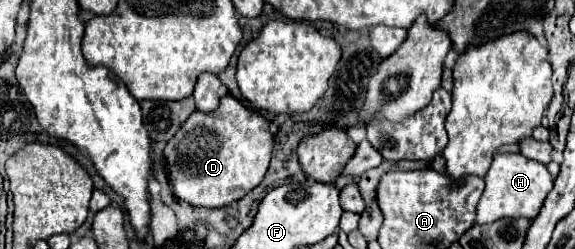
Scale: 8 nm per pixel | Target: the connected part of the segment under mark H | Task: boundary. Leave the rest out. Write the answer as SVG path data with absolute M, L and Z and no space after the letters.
M496 154L488 174L486 188L476 208L476 224L488 224L498 218L536 218L548 192L552 190L552 176L544 164L534 162L522 154Z

